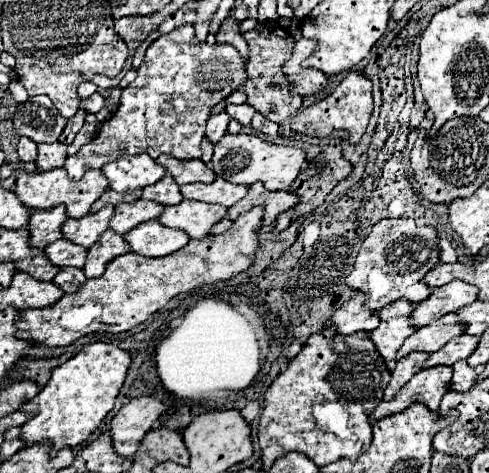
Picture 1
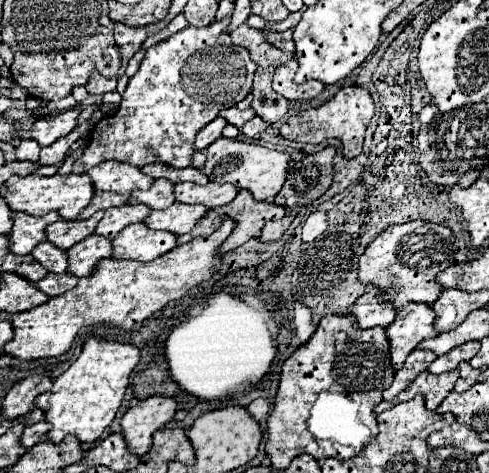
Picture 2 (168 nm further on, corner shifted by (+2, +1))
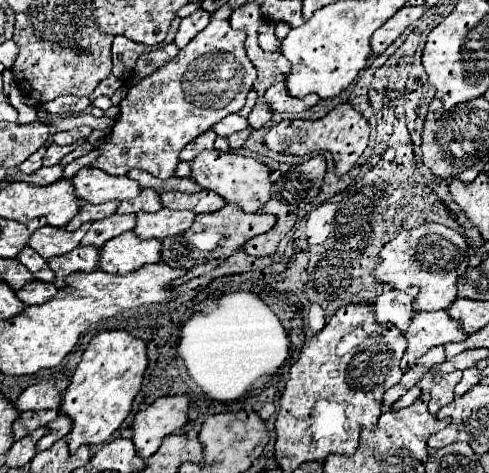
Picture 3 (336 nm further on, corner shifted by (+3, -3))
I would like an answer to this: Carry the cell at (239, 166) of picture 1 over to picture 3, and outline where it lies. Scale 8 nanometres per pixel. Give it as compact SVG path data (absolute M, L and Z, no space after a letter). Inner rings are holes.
M205 150L193 160L193 172L191 178L207 190L217 192L227 202L239 204L245 212L261 212L261 208L271 198L271 168L255 158L239 156L233 152L221 152L221 150Z

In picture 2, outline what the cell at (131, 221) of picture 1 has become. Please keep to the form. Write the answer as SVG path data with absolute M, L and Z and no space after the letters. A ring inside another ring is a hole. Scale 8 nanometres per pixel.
M124 204L124 206L110 208L104 212L104 218L98 222L94 234L114 240L122 228L126 228L128 224L134 224L134 222L142 222L148 216L148 212L150 212L150 208L146 204L134 204L134 206Z

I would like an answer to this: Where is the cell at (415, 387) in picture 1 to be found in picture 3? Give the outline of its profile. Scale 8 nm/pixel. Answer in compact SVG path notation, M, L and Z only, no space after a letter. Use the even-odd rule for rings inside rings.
M427 372L419 384L415 384L411 390L407 390L393 406L391 410L397 410L397 408L405 408L405 406L411 406L421 394L429 394L431 396L431 414L439 412L441 406L449 404L455 394L455 386L457 382L461 380L461 372L453 372L453 374L433 374L433 372Z

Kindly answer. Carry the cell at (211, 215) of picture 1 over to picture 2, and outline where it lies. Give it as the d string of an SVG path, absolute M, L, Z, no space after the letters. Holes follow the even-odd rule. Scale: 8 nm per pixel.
M174 202L166 210L152 210L146 218L144 224L152 230L166 230L174 234L186 234L194 228L194 224L206 214L206 206L202 204L182 204Z

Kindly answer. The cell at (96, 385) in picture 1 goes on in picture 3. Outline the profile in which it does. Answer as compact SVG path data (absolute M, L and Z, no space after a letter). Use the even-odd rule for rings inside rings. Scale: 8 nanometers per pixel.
M103 330L91 338L73 372L71 384L61 392L59 412L71 418L71 432L65 436L71 454L75 454L81 444L103 444L121 426L141 386L145 368L147 354L143 340L133 338L125 330Z

